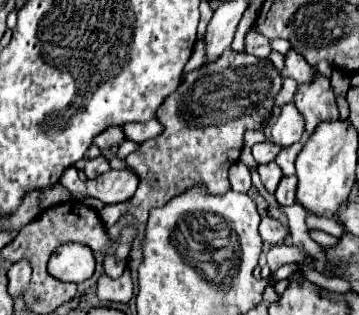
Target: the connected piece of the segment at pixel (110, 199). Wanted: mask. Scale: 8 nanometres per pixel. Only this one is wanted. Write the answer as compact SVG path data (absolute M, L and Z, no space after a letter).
M68 167L60 177L60 183L72 193L72 199L76 201L94 197L106 205L112 205L128 201L134 195L138 187L138 177L126 169L126 171L106 171L96 179L80 181L78 171L74 167Z

